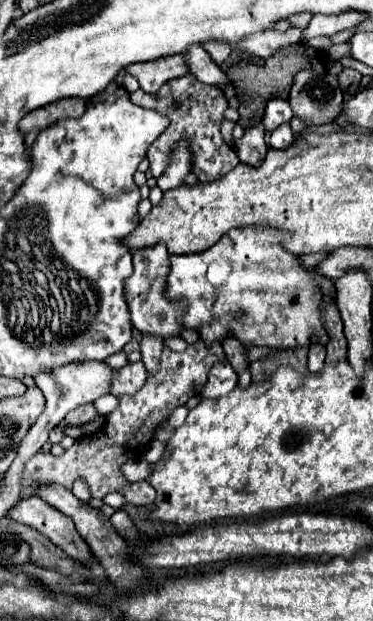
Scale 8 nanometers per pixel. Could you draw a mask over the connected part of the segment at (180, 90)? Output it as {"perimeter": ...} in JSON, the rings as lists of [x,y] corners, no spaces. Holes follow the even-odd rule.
{"perimeter":[[[186,75],[186,77],[170,79],[154,95],[148,95],[142,89],[138,89],[130,95],[130,99],[132,99],[132,103],[144,105],[144,107],[150,107],[150,101],[162,101],[162,111],[170,119],[170,127],[150,145],[148,155],[146,155],[150,161],[150,171],[154,177],[162,175],[162,171],[168,165],[168,155],[170,155],[174,143],[178,143],[180,139],[188,139],[192,151],[196,151],[194,173],[198,175],[200,181],[214,181],[214,179],[226,175],[228,171],[232,171],[240,163],[236,151],[224,143],[222,133],[220,133],[220,125],[224,121],[224,111],[228,109],[228,99],[224,97],[224,91],[220,87],[204,85],[194,75]],[[180,105],[188,107],[186,115],[176,115],[176,109]]]}

